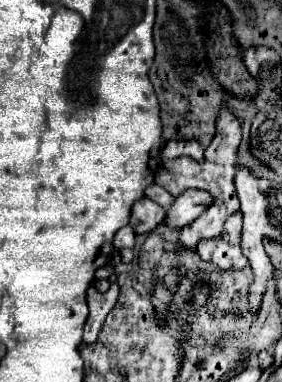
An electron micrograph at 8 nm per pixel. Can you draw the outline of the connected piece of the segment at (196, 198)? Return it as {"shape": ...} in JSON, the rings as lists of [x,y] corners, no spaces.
{"shape":[[[187,190],[175,198],[171,208],[167,210],[167,218],[163,224],[167,228],[181,228],[189,224],[189,220],[195,220],[195,216],[199,216],[199,212],[203,212],[203,208],[209,202],[211,202],[211,196],[207,192]]]}

